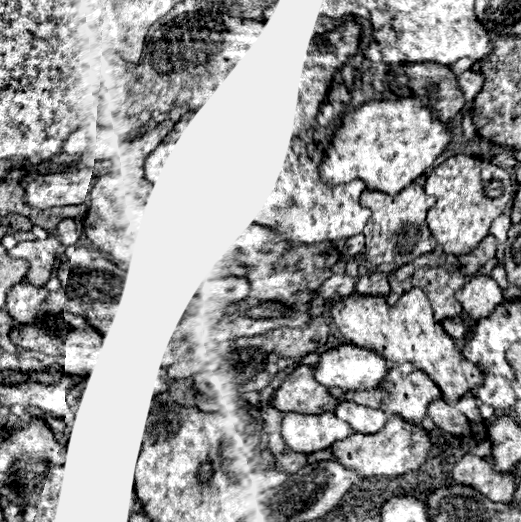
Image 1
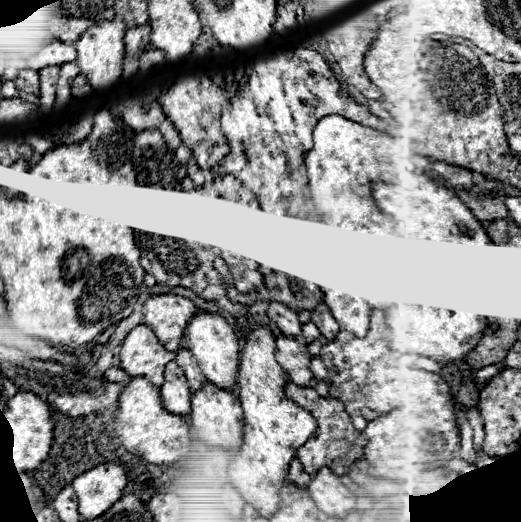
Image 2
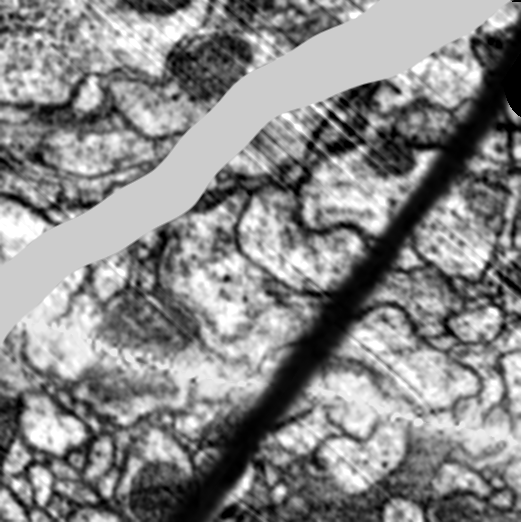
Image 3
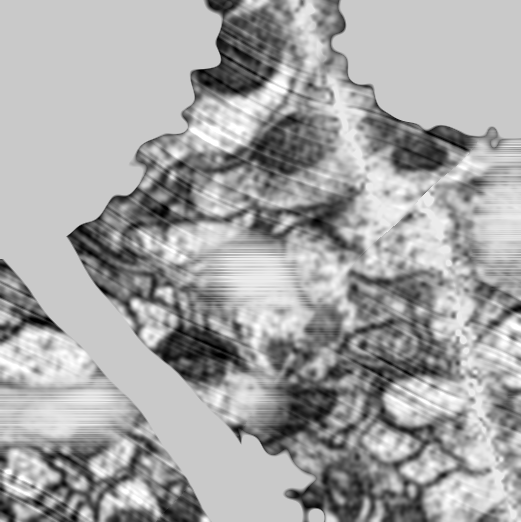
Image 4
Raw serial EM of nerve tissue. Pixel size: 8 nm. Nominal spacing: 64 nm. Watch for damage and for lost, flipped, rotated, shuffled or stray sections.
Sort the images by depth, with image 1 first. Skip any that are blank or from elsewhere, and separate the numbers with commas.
1, 2, 3, 4

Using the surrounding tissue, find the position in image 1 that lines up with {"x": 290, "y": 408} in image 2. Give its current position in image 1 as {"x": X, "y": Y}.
{"x": 403, "y": 314}

